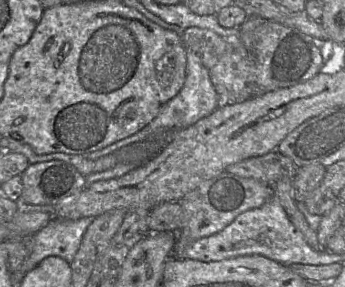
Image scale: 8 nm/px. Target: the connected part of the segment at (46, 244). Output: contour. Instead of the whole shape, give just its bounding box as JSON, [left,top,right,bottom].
[27,217,94,264]

